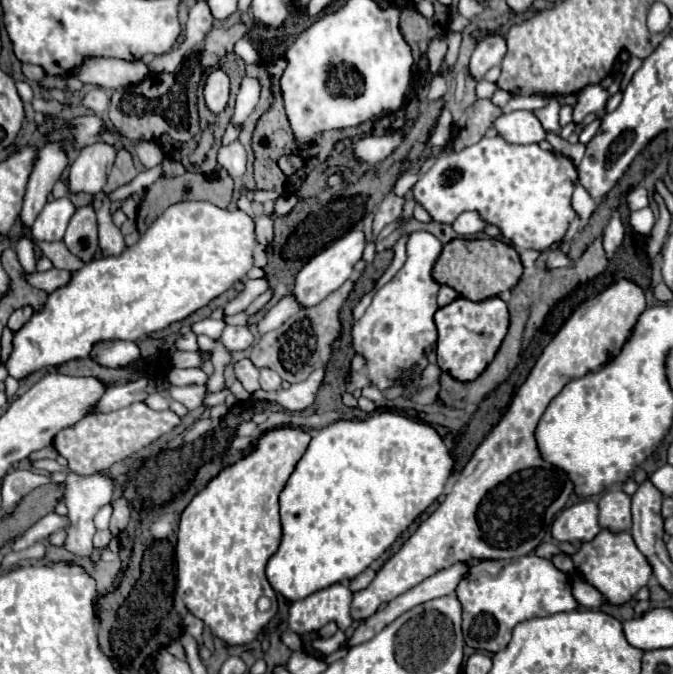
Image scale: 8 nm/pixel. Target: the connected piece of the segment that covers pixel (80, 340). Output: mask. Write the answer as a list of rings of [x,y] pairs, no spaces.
[[[181,201],[167,207],[165,213],[143,233],[139,243],[127,247],[117,257],[103,257],[83,265],[73,273],[67,287],[49,295],[45,309],[33,313],[31,321],[13,335],[13,353],[5,363],[9,375],[23,379],[41,367],[57,367],[71,359],[89,357],[93,343],[101,339],[137,341],[141,335],[161,331],[171,323],[185,319],[247,275],[253,267],[255,245],[255,221],[243,209],[221,209],[209,201]]]

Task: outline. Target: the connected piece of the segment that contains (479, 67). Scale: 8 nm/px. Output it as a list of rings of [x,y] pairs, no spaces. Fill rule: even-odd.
[[[493,35],[493,37],[487,37],[485,41],[481,41],[473,55],[471,55],[471,61],[469,61],[469,75],[475,79],[475,81],[481,81],[485,77],[485,73],[495,67],[495,65],[501,65],[503,57],[505,57],[505,51],[507,51],[507,45],[505,45],[505,39],[499,37],[499,35]]]

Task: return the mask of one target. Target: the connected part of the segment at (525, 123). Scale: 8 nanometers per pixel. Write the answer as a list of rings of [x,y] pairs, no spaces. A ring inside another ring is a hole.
[[[513,111],[495,121],[495,131],[509,143],[541,143],[547,135],[533,111]]]

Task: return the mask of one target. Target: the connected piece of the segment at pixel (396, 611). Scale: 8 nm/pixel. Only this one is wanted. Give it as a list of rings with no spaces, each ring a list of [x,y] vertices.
[[[455,563],[431,577],[427,577],[425,581],[421,581],[419,585],[415,585],[413,589],[401,593],[399,597],[395,597],[393,601],[389,601],[381,611],[377,611],[373,617],[369,617],[349,639],[349,645],[357,645],[357,643],[365,643],[369,641],[375,633],[379,633],[385,625],[389,625],[391,621],[395,621],[399,615],[403,615],[405,611],[409,611],[411,607],[437,599],[437,597],[445,597],[455,593],[455,587],[459,585],[459,581],[463,581],[469,575],[469,565],[467,563]]]

